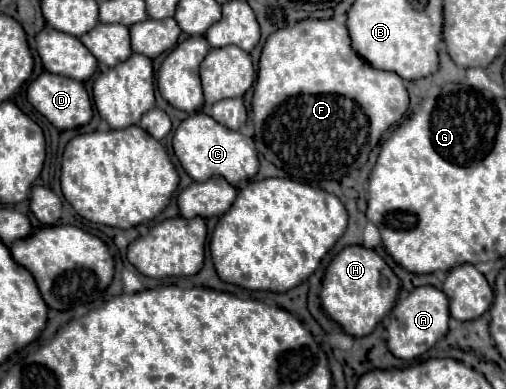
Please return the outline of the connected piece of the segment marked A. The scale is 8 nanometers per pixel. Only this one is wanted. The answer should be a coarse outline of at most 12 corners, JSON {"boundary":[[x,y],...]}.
{"boundary":[[433,285],[401,299],[387,327],[395,357],[429,351],[449,325],[449,299]]}

